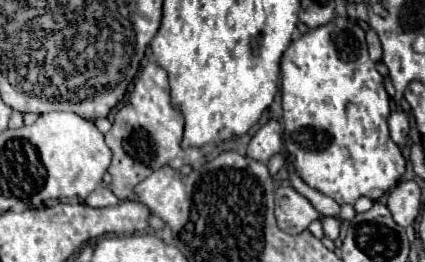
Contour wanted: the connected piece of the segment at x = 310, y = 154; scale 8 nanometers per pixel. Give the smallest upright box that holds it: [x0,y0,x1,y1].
[281,18,405,206]

